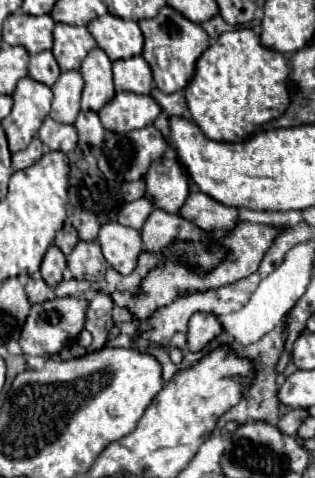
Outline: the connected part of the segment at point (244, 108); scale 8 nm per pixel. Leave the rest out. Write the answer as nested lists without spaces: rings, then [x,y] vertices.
[[[238,27],[222,33],[202,53],[184,93],[190,117],[208,139],[244,141],[262,125],[282,117],[296,91],[298,85],[290,79],[288,59],[278,51],[266,49],[252,29]]]

